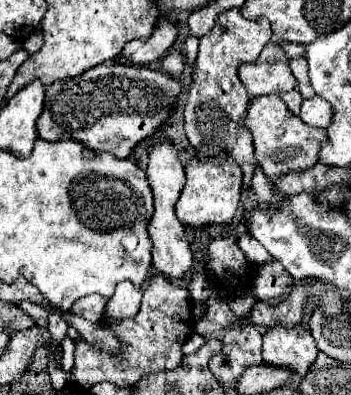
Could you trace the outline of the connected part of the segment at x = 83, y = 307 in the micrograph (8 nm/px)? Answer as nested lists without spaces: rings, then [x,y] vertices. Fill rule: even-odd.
[[[99,294],[85,296],[79,302],[75,302],[75,306],[71,308],[71,314],[77,314],[77,316],[81,316],[85,320],[91,320],[91,322],[97,322],[99,318],[103,318],[105,302],[107,300],[103,300]]]

